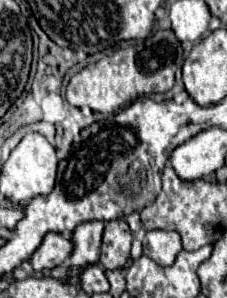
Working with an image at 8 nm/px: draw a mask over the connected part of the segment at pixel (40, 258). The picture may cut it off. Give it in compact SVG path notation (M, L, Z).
M49 232L41 246L35 250L35 254L31 256L31 264L35 270L51 270L55 266L61 266L69 254L73 250L73 242L63 238L61 234L55 234L55 232Z

